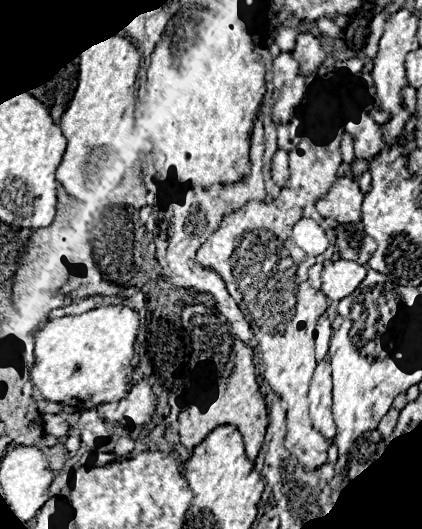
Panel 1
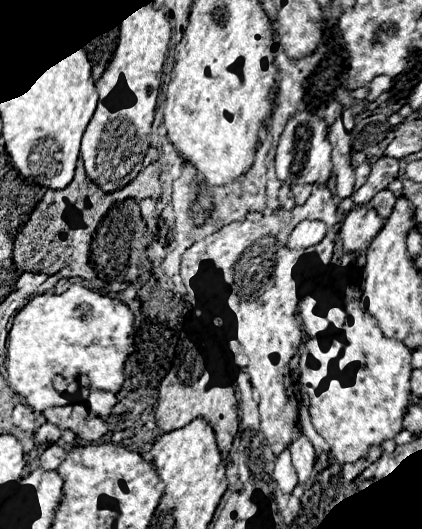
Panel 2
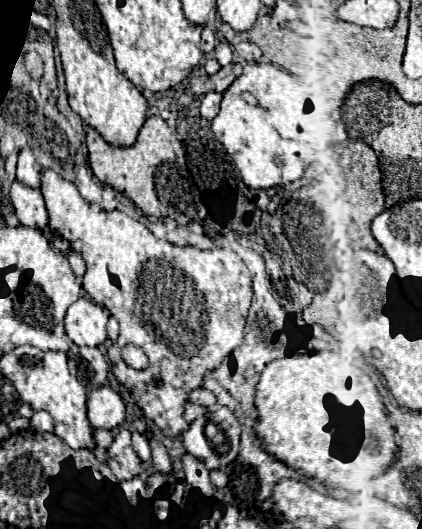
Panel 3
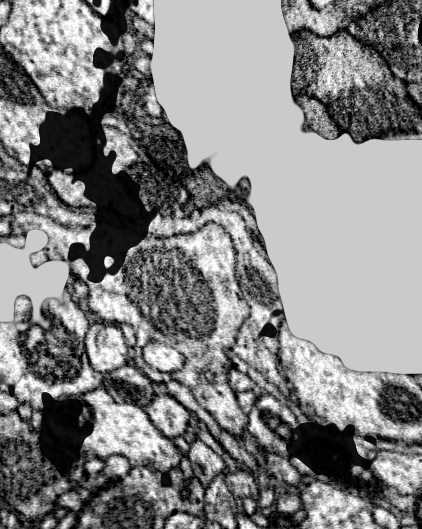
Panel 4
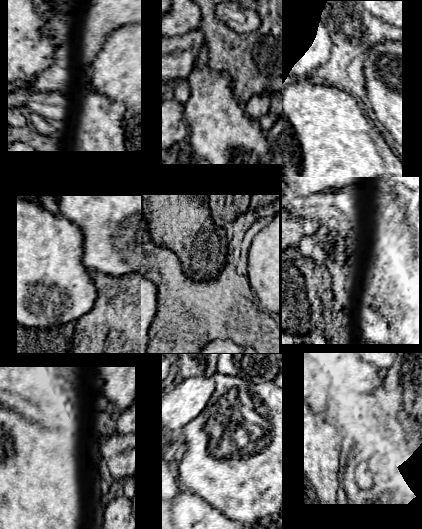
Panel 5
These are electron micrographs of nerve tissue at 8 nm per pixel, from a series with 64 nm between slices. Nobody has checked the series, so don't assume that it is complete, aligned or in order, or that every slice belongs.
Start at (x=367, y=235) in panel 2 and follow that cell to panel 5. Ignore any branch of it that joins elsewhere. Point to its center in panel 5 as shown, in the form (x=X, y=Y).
(x=118, y=519)

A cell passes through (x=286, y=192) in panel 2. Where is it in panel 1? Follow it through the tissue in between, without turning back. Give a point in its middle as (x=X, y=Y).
(x=280, y=171)

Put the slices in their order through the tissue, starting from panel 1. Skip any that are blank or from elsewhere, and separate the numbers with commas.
1, 5, 4, 3, 2

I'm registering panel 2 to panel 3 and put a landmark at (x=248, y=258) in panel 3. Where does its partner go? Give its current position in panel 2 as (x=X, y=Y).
(x=173, y=271)

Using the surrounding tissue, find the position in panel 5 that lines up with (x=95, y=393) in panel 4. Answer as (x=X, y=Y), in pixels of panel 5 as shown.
(x=228, y=369)

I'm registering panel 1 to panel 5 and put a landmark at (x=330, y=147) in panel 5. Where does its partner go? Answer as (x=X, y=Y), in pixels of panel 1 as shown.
(x=93, y=100)

